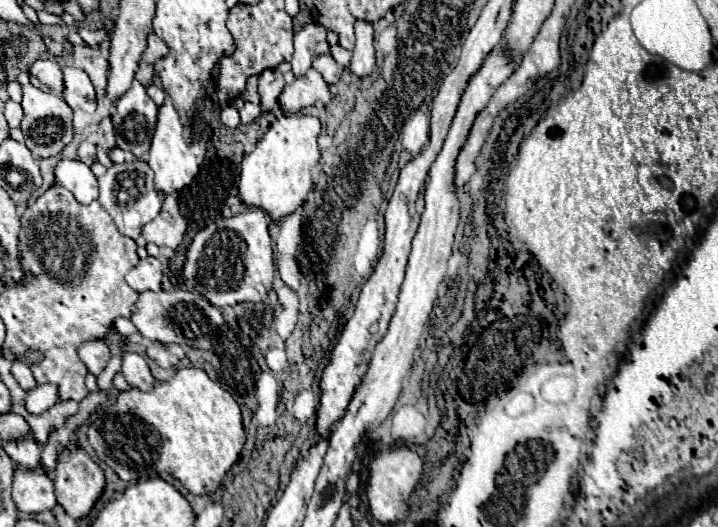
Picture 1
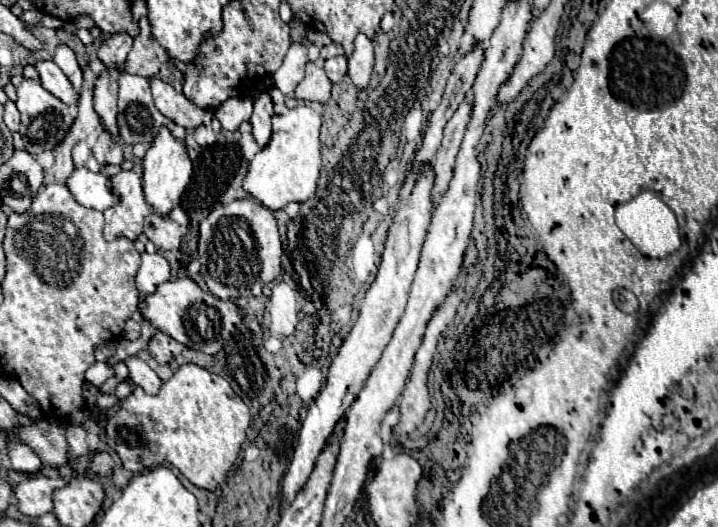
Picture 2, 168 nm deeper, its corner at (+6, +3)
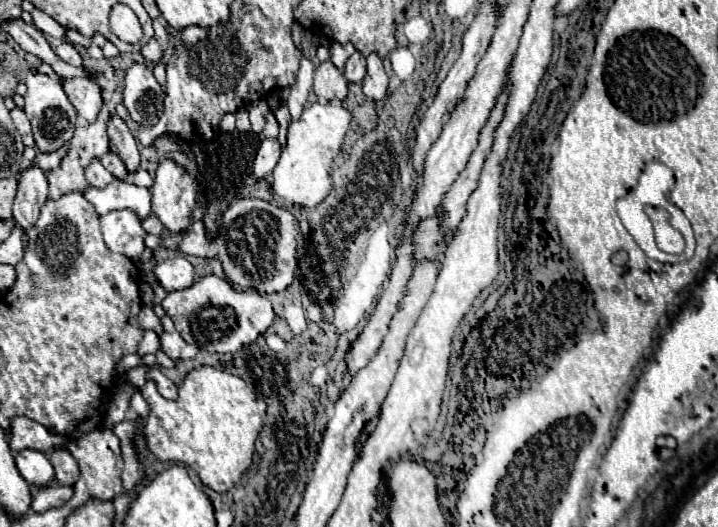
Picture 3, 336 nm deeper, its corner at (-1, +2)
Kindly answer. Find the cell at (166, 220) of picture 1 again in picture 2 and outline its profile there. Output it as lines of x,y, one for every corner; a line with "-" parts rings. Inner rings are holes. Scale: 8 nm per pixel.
180,207
172,209
172,213
168,217
160,217
156,213
150,213
144,219
144,235
160,251
178,249
186,229
188,229
188,217

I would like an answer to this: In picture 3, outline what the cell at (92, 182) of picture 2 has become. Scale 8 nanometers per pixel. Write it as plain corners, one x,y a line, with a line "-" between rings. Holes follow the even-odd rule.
117,178
103,190
89,186
83,196
93,204
99,216
105,216
111,210
135,210
139,220
145,220
151,214
151,192

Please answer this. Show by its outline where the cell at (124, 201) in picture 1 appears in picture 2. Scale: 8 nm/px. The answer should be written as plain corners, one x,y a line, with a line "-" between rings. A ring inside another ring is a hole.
134,169
120,171
108,177
108,187
120,193
120,205
112,205
104,211
104,239
112,241
120,235
136,239
142,233
144,219
152,213
142,193
142,175

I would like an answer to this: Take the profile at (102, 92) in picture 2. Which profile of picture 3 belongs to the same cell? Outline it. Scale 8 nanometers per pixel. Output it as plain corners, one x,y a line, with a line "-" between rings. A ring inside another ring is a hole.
111,116
107,124
107,134
111,138
111,150
119,154
127,172
137,172
139,170
139,150
137,150
137,142
131,130
127,128
127,124
119,116

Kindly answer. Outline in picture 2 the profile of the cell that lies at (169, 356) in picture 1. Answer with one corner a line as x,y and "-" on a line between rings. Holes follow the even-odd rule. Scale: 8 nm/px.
156,331
150,345
148,345
148,353
158,361
158,363
170,363
174,357
178,357
182,353
184,345
180,345
178,341
174,341
172,337

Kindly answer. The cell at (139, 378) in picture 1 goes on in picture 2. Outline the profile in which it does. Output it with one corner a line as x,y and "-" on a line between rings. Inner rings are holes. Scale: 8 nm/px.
136,355
134,357
126,357
124,363
126,363
128,371
130,371
130,381
134,385
140,385
150,395
158,393
162,381
160,381
160,377
140,357
136,357

